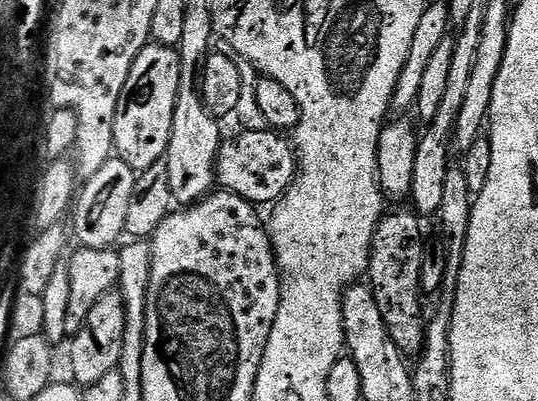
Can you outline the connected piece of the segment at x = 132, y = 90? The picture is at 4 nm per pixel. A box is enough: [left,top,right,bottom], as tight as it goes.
[113,42,181,174]

